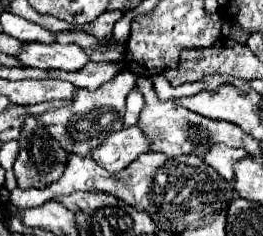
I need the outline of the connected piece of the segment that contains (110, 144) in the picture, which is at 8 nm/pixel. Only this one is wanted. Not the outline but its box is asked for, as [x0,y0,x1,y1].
[91,127,151,171]

